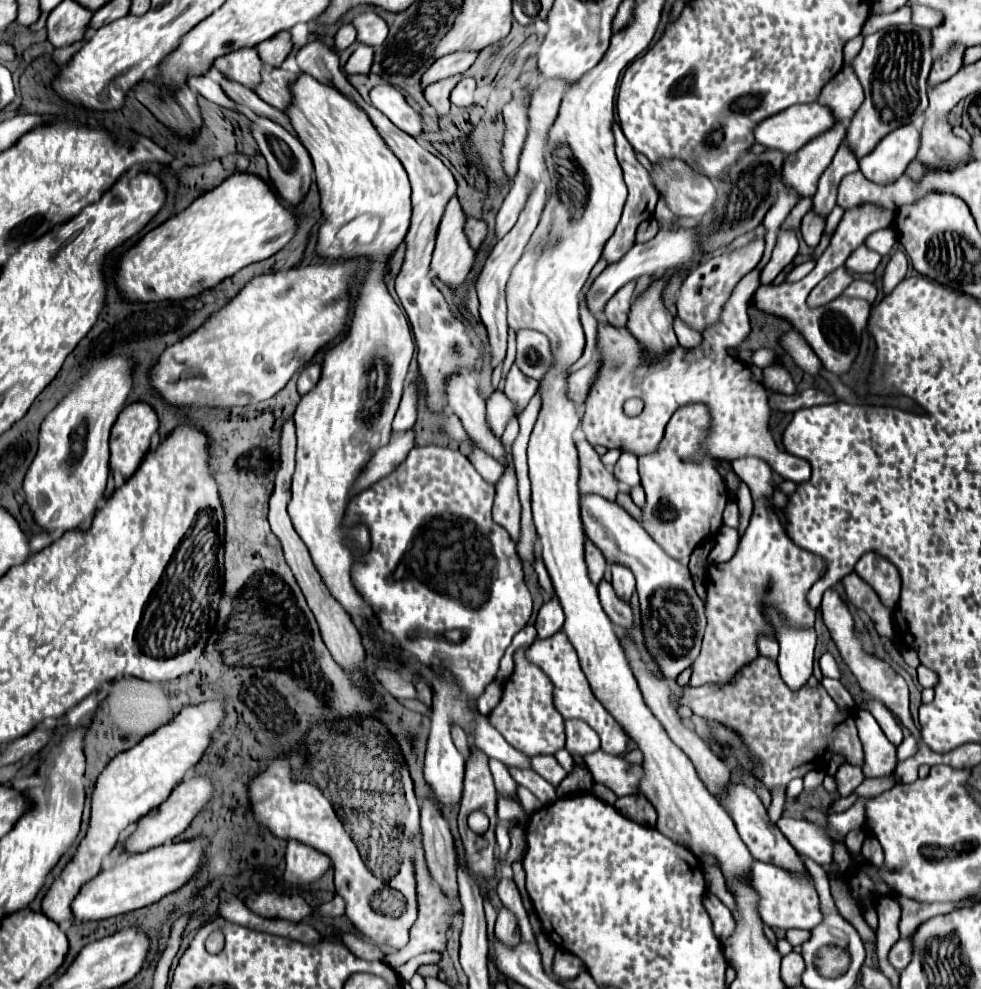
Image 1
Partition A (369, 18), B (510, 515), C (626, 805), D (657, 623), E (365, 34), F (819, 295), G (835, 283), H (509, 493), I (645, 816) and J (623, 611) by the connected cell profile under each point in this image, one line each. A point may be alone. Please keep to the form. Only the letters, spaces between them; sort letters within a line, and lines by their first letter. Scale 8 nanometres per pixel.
A E
B H
C I
D
F G
J

